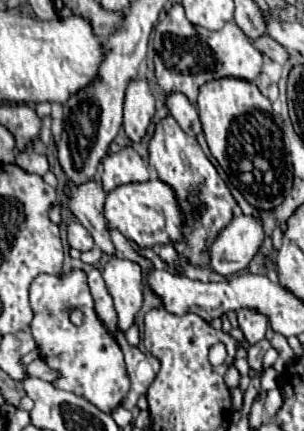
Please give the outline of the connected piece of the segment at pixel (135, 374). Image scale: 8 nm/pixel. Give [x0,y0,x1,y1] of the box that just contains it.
[115,332,160,410]

